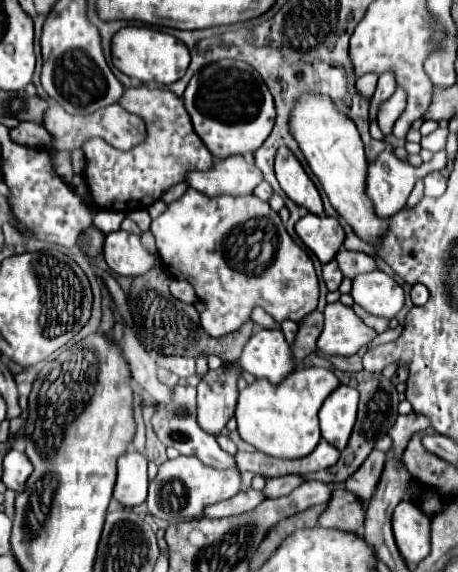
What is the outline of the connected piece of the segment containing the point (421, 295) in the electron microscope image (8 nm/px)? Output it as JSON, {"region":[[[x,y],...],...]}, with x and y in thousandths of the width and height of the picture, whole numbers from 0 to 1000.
{"region":[[[904,497],[900,510],[895,510],[895,521],[900,521],[904,535],[921,535],[921,531],[930,531],[930,524],[934,524],[934,503],[926,503],[921,497]]]}

